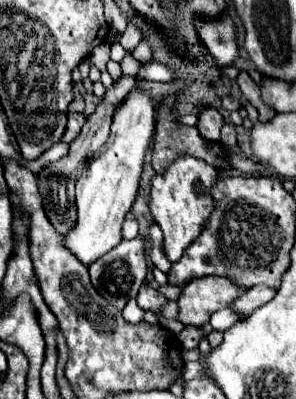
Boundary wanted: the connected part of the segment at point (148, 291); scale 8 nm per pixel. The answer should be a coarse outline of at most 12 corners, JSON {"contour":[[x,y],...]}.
{"contour":[[140,287],[138,307],[160,313],[168,299],[152,287]]}

